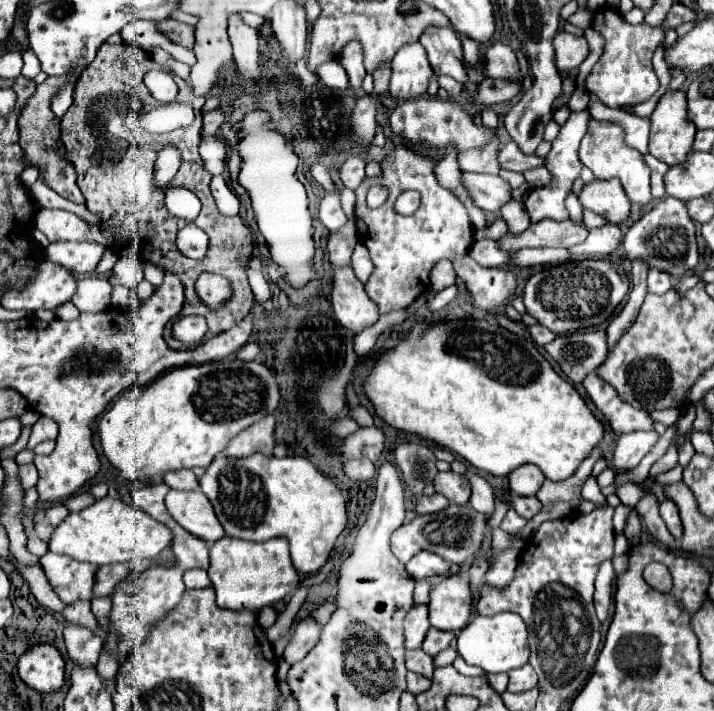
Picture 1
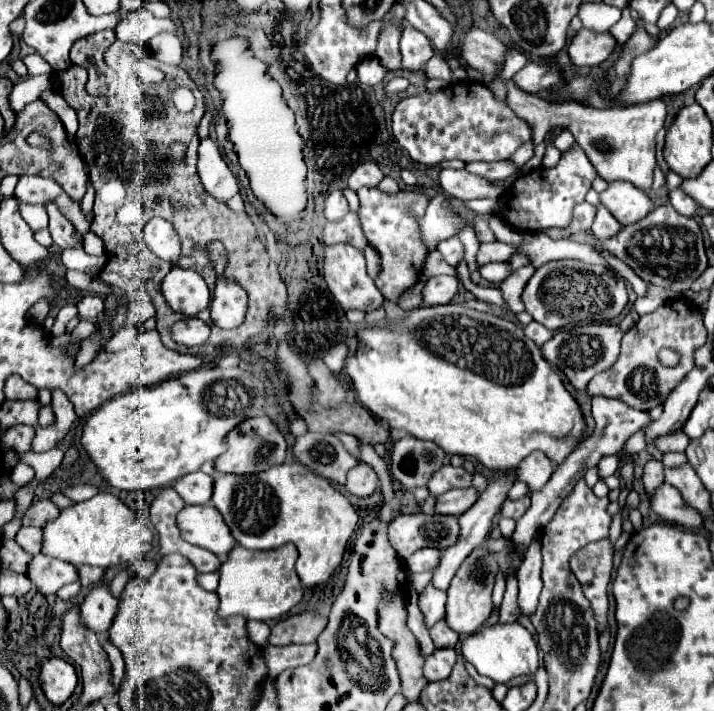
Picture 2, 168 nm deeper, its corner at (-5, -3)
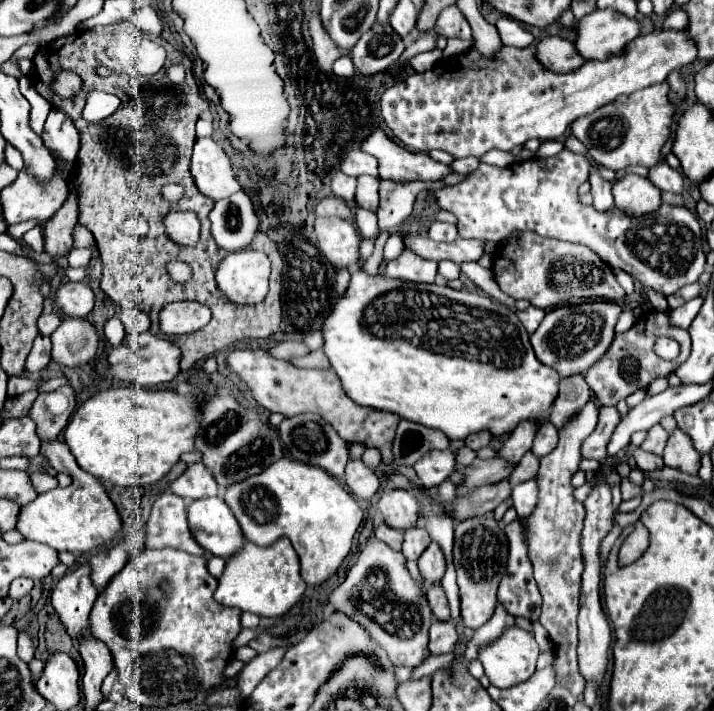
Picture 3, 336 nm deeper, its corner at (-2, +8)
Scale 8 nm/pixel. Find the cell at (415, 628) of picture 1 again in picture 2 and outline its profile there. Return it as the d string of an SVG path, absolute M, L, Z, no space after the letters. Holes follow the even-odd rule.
M431 582L419 594L419 608L425 614L425 622L429 628L445 616L445 602L447 602L447 592L435 588Z

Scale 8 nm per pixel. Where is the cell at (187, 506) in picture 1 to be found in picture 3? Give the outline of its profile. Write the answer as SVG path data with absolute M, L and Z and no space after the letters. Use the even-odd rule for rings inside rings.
M222 497L192 501L188 505L188 523L194 539L212 555L226 559L244 543L240 525Z

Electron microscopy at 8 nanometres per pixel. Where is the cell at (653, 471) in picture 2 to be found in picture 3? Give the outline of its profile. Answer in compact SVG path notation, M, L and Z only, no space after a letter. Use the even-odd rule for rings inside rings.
M654 425L654 427L648 431L648 435L646 435L644 443L640 445L640 449L644 449L644 451L654 453L654 455L660 457L662 451L664 451L664 447L666 447L666 441L668 441L668 433L666 433L660 425Z

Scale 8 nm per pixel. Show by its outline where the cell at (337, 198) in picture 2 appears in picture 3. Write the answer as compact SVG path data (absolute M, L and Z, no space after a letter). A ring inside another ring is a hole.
M338 171L332 177L332 193L344 201L352 201L354 199L354 189L356 189L356 179L344 175L342 171Z

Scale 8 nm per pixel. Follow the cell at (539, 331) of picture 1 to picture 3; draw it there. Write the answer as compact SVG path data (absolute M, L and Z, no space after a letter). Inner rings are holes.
M532 305L526 309L526 311L518 311L518 317L520 317L520 321L522 321L522 325L526 327L526 331L532 335L536 329L538 329L538 325L542 323L542 319L544 319L544 311L542 309L534 309Z

